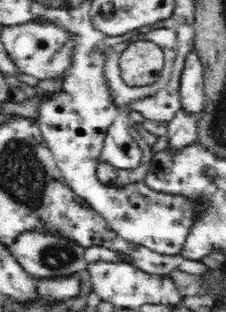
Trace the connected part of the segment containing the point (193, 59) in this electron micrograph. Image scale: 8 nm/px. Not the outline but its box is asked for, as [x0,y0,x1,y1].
[180,49,204,115]

